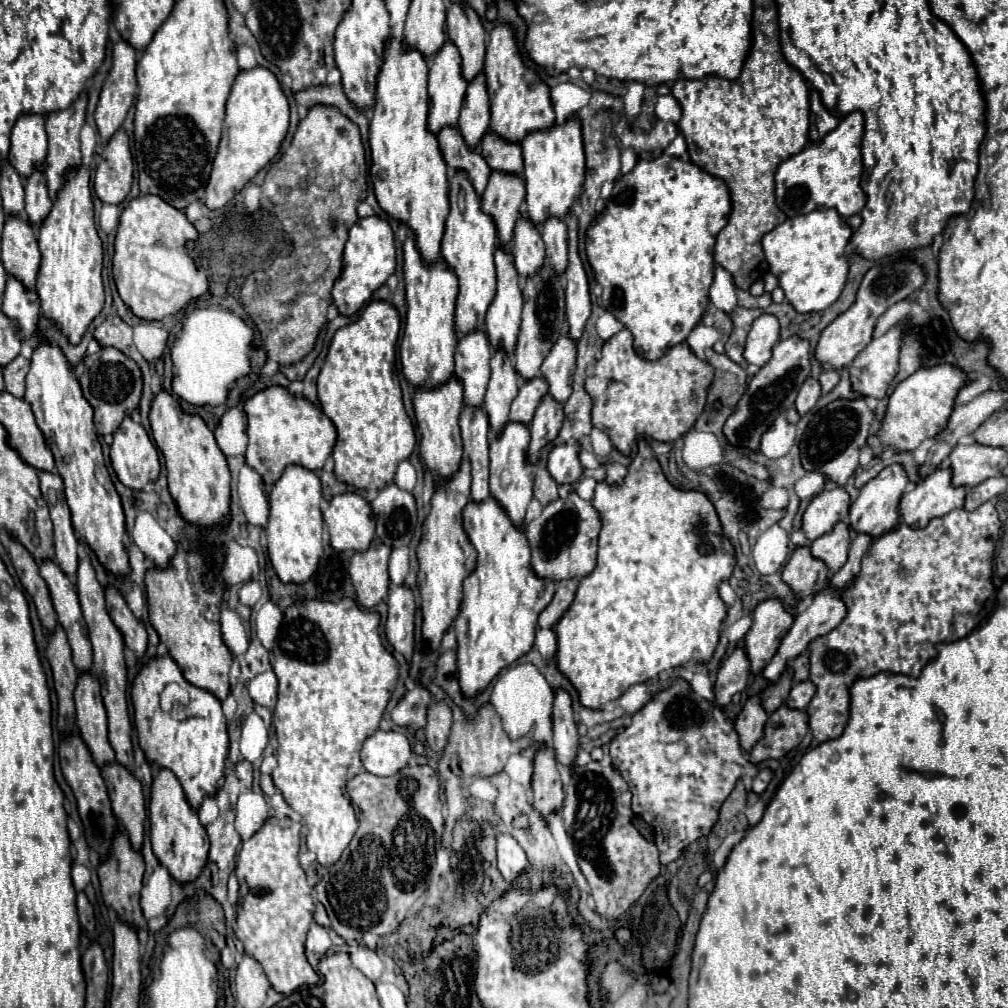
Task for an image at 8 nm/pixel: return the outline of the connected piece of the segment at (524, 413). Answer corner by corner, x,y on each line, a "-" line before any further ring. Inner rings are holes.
535,378
531,382
525,382
519,388
519,394
511,404
509,420
521,420
521,424
531,424
535,410
545,396
547,396
547,384
543,378

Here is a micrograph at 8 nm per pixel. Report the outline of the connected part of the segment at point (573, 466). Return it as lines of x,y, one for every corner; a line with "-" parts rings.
575,442
555,446
549,452
547,466
557,484
575,484
583,474
583,466
579,462
579,446

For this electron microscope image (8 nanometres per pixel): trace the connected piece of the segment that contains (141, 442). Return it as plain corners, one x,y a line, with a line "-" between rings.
125,418
111,444
111,466
123,486
141,490
159,478
159,454
141,424

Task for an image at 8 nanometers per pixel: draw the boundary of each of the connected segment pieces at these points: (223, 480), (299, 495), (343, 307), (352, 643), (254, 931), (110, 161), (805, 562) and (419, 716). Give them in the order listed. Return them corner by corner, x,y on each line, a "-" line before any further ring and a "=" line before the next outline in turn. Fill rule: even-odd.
161,390
151,406
151,432
157,448
165,458
169,494
177,504
179,516
195,526
213,528
217,524
229,522
229,502
231,502
231,474
227,468
225,454
215,442
213,432
199,416
185,414
179,402
=
287,466
279,482
269,494
269,524
267,534
267,554
281,582
303,584
307,582
319,564
323,554
323,516
321,516
321,480
315,472
303,466
=
377,216
361,218
349,230
349,240
345,244
343,256
343,272
331,292
333,304
337,306
339,314
341,316
357,314
369,302
373,292
381,288
393,272
395,272
395,242
391,226
=
343,598
341,602
321,602
321,600
303,600
303,602
297,602
293,606
289,606
283,614
283,622
281,622
281,630
279,630
279,636
277,636
277,642
275,642
275,648
273,648
273,656
275,656
275,664
273,664
273,672
279,680
279,700
277,700
277,706
273,710
273,724
275,724
275,730
277,730
277,750
275,750
275,756
277,756
277,768
273,770
273,782
275,786
281,790
285,802
301,814
303,818
303,824
307,826
307,848
317,856
317,862
321,866
331,866
339,860
339,856
343,854
343,850
349,846
355,830
357,830
357,816
355,816
355,808
351,804
351,798
345,790
345,784
347,780
351,780
353,776
357,776
363,768
361,760
359,760
359,750
361,750
361,744
379,728
379,722
383,718
383,712
391,700
391,694
395,690
395,684
397,684
397,662
395,658
383,648
381,644
381,638
379,638
379,614
373,612
373,610
363,610
355,604
355,600
351,598
=
269,818
259,832
243,842
237,856
237,878
239,878
239,902
237,902
237,932
235,936
243,942
245,954
253,956
265,970
271,986
289,996
299,986
315,986
319,976
311,968
305,956
305,936
313,924
315,904
311,898
311,886
307,884
305,872
299,864
297,852
301,844
301,824
291,818
=
119,130
105,146
95,174
95,194
103,204
121,204
131,190
133,158
129,138
=
801,546
795,548
793,556
789,558
781,572
781,578
793,590
795,598
803,600
825,588
829,570
821,560
811,556
809,546
=
413,688
413,692
407,692
401,702
393,708
391,718
397,726
421,730
427,724
427,708
431,704
431,694
425,688

